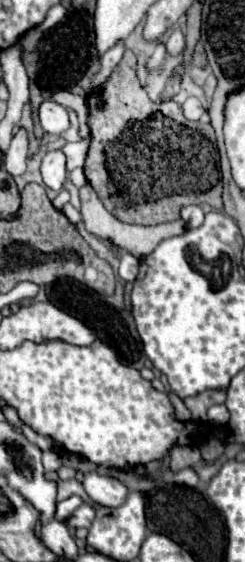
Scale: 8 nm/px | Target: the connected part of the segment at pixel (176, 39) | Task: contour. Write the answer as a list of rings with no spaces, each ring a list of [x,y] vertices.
[[[174,30],[166,42],[166,50],[170,56],[180,56],[184,50],[184,36],[180,30]]]

